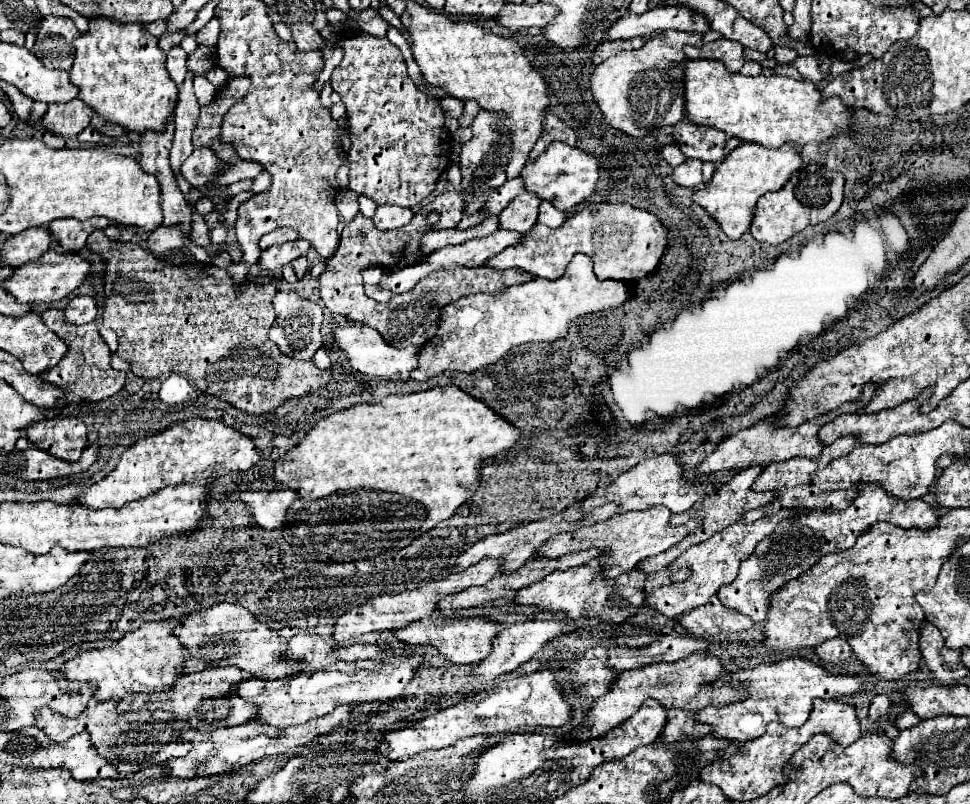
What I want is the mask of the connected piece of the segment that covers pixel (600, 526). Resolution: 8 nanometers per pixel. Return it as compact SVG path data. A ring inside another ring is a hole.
M656 505L650 507L646 511L628 511L628 513L620 513L614 515L602 523L592 523L592 525L584 525L576 531L568 531L568 533L560 533L558 537L550 537L550 541L546 541L546 545L542 545L542 553L536 555L546 555L546 557L560 557L564 553L570 551L580 551L580 549L590 549L590 547L598 547L598 549L606 549L606 555L600 557L600 565L606 569L608 577L618 577L620 573L632 569L636 563L640 563L646 557L658 555L662 551L666 551L668 547L676 545L678 541L682 541L688 533L692 533L694 529L698 529L700 521L698 519L690 519L684 525L670 525L670 509Z

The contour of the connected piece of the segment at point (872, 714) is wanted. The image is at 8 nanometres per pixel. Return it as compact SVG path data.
M874 697L874 699L870 701L868 717L870 717L872 721L876 721L876 719L882 719L888 711L890 711L890 699L878 699L878 697Z

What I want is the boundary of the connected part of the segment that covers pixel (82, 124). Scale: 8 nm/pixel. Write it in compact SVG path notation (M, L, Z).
M72 99L68 103L52 103L44 115L44 125L50 133L62 137L76 137L90 125L94 109L82 99Z

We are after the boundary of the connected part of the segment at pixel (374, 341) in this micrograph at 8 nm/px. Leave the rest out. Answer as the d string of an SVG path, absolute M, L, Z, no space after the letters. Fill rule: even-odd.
M346 325L334 329L334 339L340 349L346 351L350 365L364 373L364 375L374 375L390 381L408 381L410 373L418 367L418 347L394 347L382 339L382 335L368 325Z

